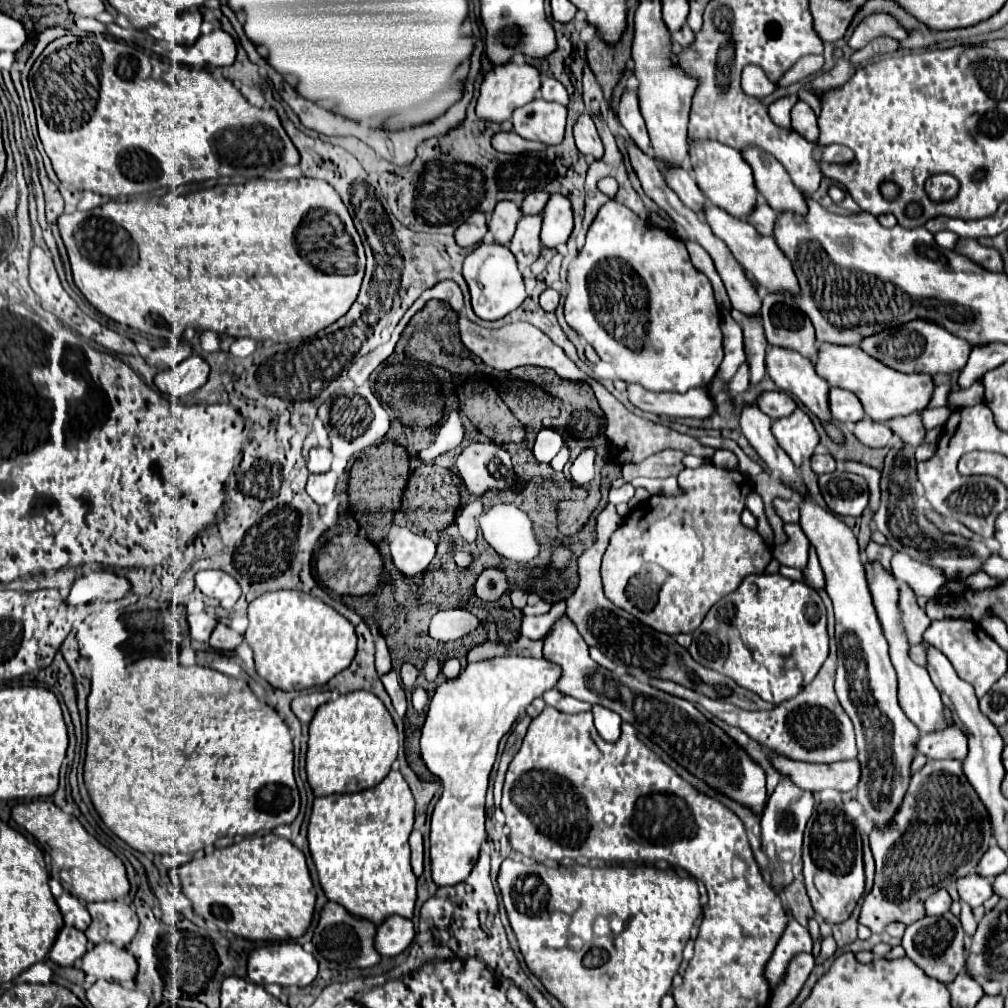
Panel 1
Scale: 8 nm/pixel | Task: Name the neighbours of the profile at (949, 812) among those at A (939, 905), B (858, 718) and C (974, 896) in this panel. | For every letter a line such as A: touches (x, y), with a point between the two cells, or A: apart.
A: touches (928, 896)
B: touches (897, 807)
C: touches (963, 876)

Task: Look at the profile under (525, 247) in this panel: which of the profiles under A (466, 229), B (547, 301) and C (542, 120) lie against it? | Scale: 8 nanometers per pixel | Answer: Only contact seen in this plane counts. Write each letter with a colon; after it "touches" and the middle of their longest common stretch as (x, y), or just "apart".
A: apart
B: apart
C: apart

